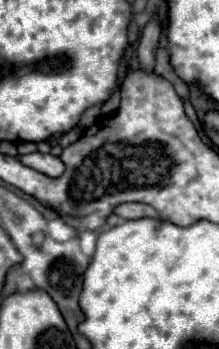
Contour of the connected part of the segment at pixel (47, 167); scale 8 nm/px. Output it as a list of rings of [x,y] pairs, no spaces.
[[[30,153],[30,155],[20,155],[18,157],[26,167],[32,167],[48,177],[60,177],[60,173],[64,173],[64,163],[60,161],[60,157],[54,155],[42,155],[42,153]]]

